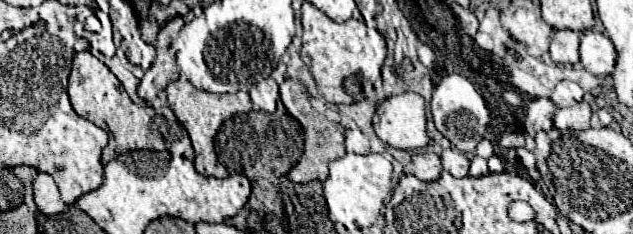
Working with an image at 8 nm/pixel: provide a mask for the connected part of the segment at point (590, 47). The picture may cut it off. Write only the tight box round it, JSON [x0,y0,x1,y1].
[581,30,615,78]

